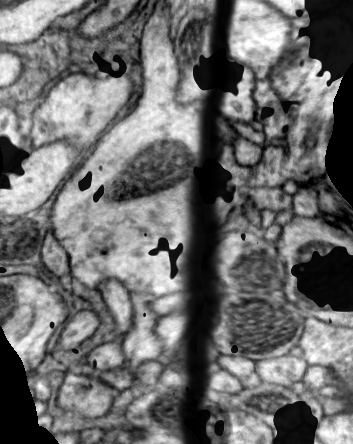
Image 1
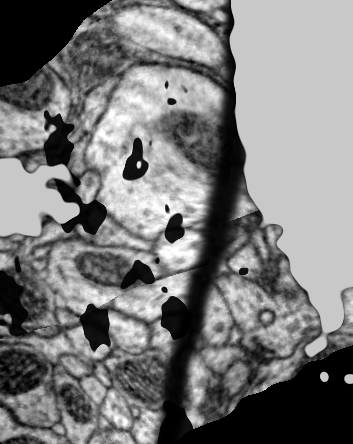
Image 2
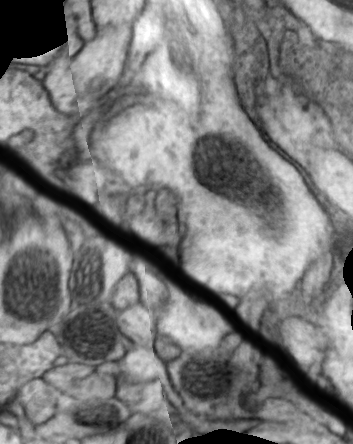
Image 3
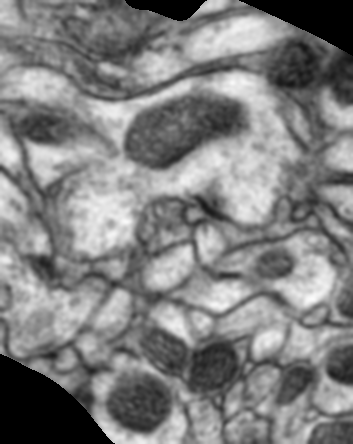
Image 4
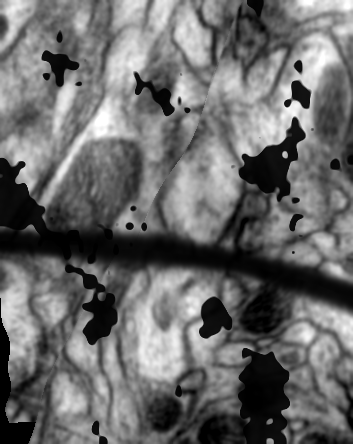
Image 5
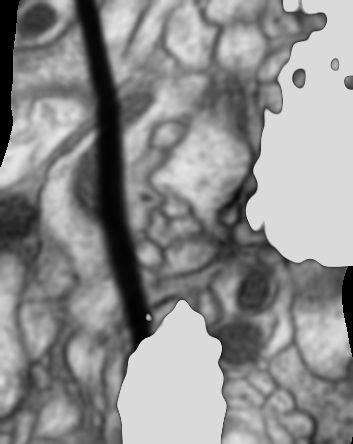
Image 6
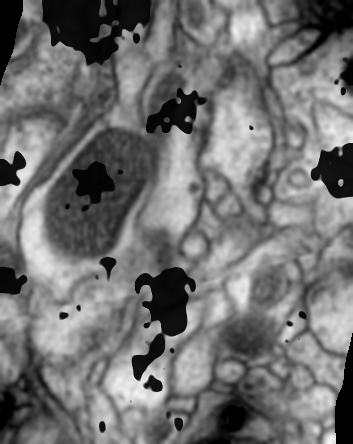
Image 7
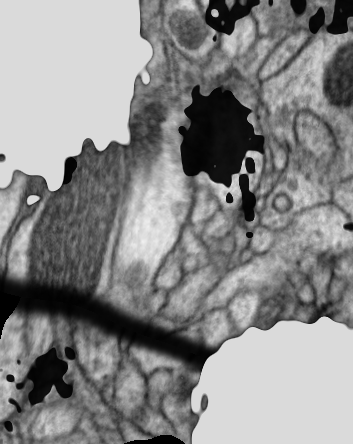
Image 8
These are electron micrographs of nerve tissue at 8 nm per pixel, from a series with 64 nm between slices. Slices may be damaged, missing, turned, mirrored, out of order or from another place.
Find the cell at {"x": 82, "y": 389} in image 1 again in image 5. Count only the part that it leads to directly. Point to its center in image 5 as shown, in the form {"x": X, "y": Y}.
{"x": 66, "y": 399}

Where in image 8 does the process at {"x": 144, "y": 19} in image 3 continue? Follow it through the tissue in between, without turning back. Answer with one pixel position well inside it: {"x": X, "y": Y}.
{"x": 184, "y": 24}

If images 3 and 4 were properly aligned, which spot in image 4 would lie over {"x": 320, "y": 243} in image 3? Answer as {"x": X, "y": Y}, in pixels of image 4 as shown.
{"x": 262, "y": 91}

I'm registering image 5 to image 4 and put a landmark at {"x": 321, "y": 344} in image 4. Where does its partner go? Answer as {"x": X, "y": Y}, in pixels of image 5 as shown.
{"x": 215, "y": 397}

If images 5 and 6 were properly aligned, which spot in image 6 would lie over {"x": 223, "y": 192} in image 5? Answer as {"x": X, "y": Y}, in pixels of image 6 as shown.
{"x": 228, "y": 173}

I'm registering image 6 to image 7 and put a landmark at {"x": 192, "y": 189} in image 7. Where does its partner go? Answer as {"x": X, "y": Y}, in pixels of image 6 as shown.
{"x": 144, "y": 198}

